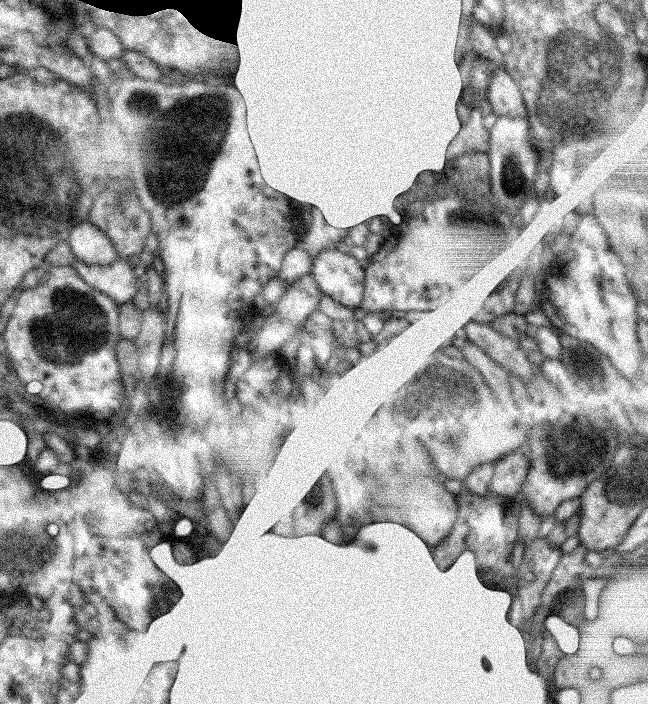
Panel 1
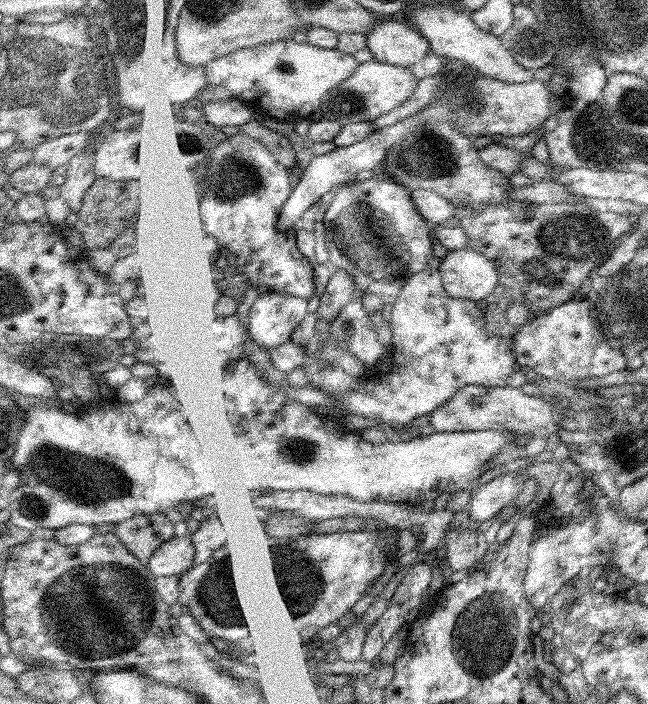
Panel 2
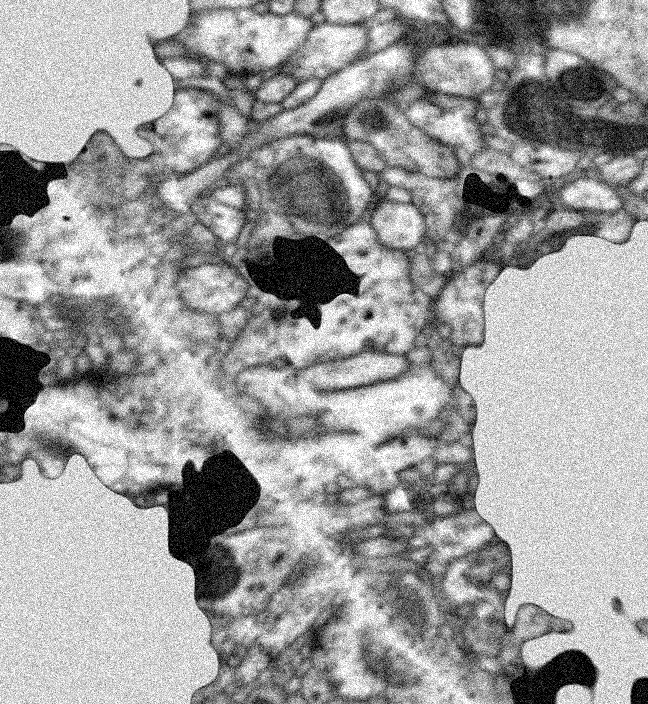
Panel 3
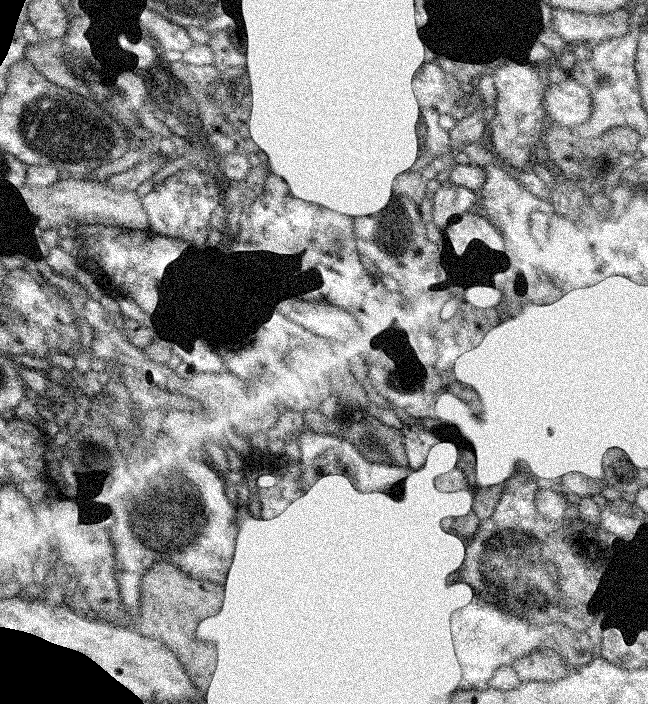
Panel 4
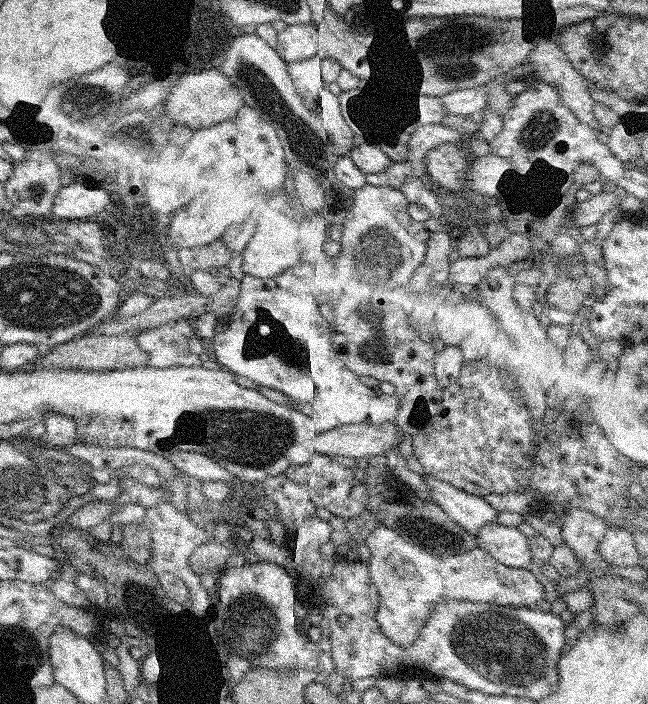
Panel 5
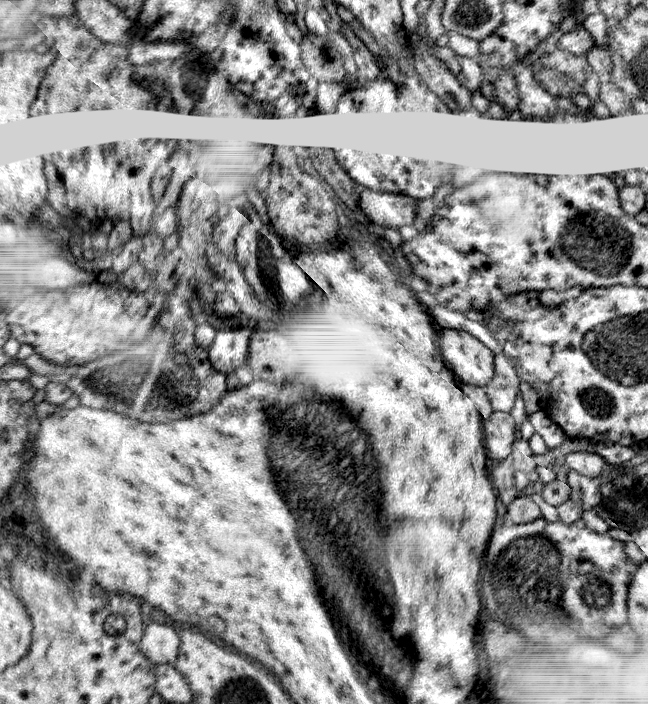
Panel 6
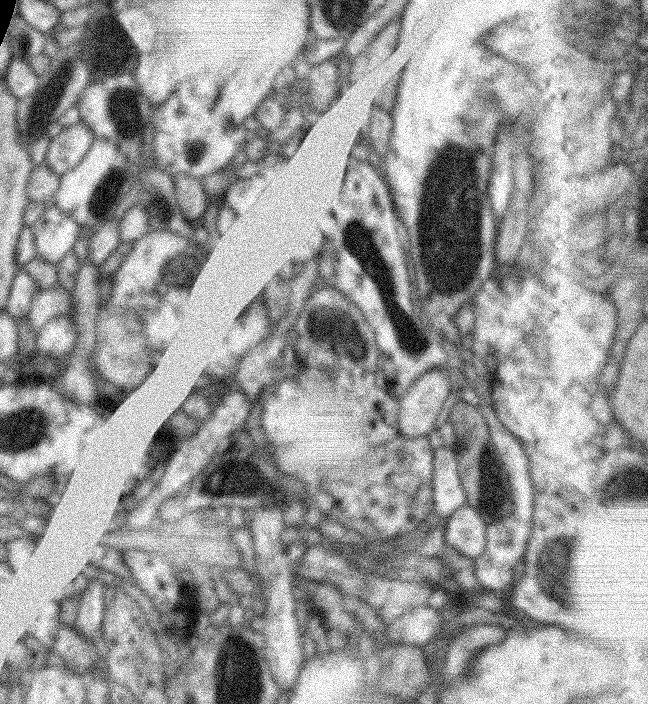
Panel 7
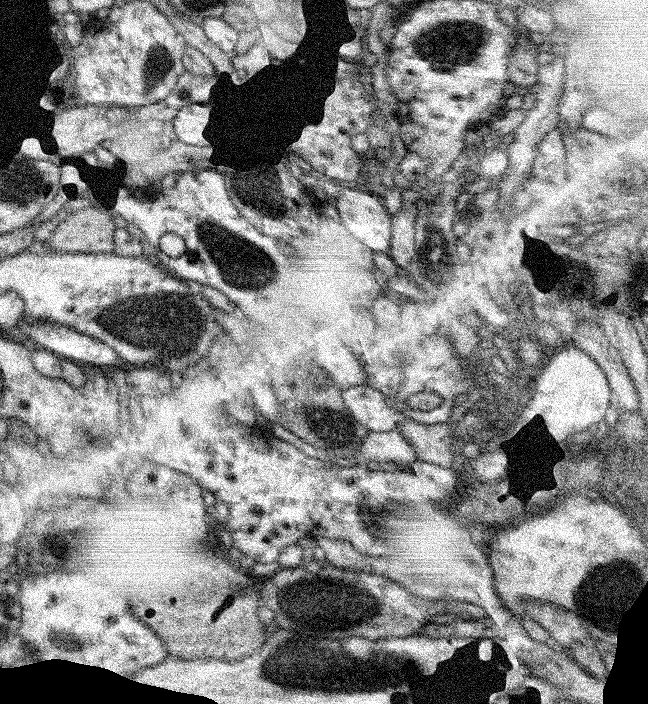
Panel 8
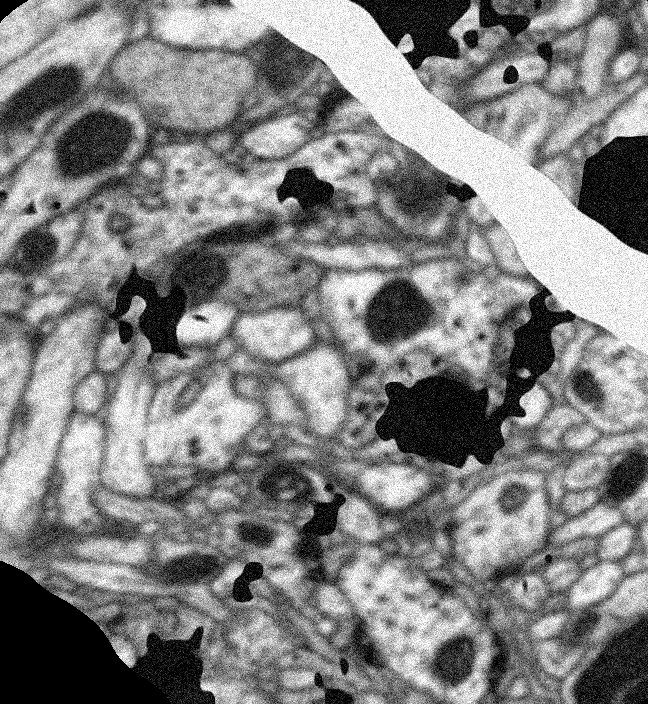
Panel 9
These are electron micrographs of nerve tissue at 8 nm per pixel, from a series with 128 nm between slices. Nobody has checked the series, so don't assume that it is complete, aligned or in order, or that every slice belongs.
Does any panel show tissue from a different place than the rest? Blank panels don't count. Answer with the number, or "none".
6

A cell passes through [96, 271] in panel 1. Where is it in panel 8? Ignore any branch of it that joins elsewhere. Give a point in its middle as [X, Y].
[343, 369]

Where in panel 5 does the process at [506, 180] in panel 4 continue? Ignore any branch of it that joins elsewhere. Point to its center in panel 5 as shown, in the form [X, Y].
[494, 290]

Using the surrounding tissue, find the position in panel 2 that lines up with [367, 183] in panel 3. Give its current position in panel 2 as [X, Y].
[425, 227]

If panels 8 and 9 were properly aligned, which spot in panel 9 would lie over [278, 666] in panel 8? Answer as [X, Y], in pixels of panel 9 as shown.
[74, 73]

